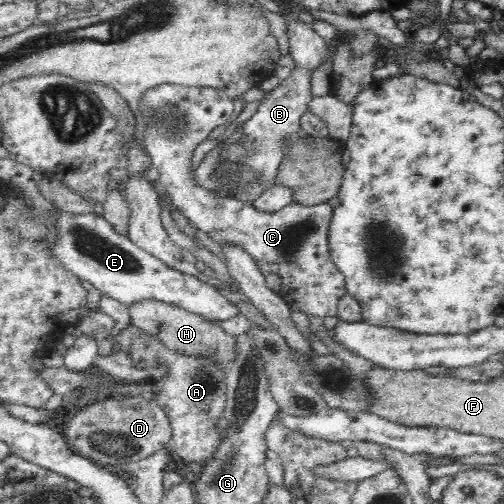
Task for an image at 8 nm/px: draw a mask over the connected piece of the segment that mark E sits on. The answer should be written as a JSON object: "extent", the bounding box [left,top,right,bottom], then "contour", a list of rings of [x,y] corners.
{"extent":[54,209,241,324],"contour":[[[60,209],[60,236],[58,244],[54,248],[56,257],[78,275],[82,280],[87,280],[93,286],[101,290],[101,294],[106,294],[127,307],[136,305],[136,302],[156,301],[165,302],[166,305],[177,306],[178,309],[185,310],[189,313],[199,314],[202,318],[214,322],[218,320],[220,324],[241,314],[237,305],[234,305],[226,296],[222,296],[218,291],[215,282],[205,279],[201,275],[184,274],[179,270],[164,264],[155,256],[152,256],[144,249],[138,248],[129,237],[121,237],[114,232],[112,225],[102,216],[95,214],[70,214]]]}

